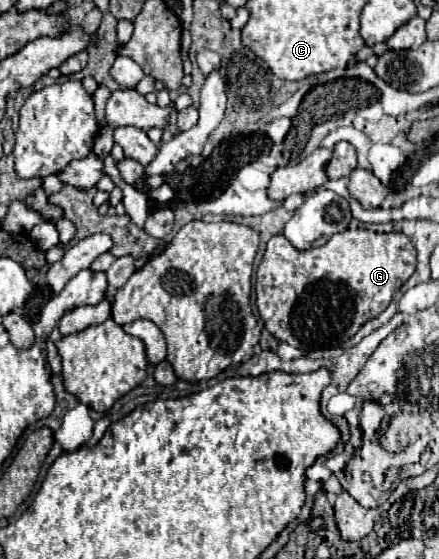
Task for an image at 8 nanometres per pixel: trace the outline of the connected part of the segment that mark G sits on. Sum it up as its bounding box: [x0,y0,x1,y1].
[256,229,416,351]

